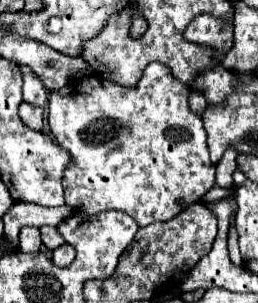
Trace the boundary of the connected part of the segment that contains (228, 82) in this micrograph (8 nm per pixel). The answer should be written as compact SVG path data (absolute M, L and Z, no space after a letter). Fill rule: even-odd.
M217 66L213 70L205 70L191 86L199 86L207 94L207 102L211 106L219 106L227 100L227 94L237 90L237 74L223 70L223 66Z

